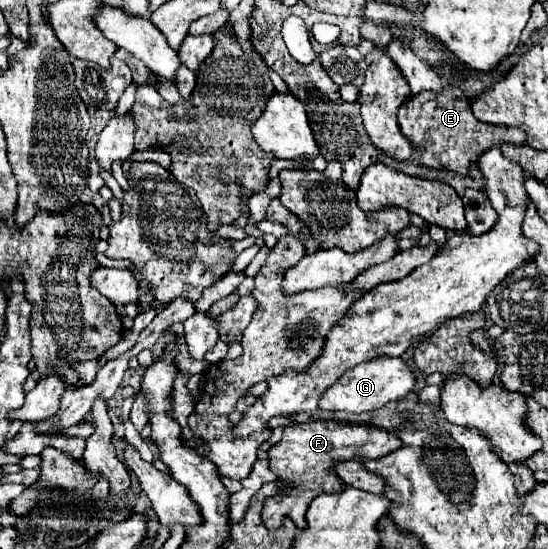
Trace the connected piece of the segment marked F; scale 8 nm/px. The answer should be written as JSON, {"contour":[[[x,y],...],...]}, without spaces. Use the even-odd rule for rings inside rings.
{"contour":[[[307,421],[293,427],[285,427],[283,437],[269,449],[269,467],[279,479],[287,481],[287,491],[269,497],[263,505],[263,523],[267,529],[277,529],[283,517],[291,517],[295,525],[303,527],[303,517],[309,503],[321,493],[341,491],[345,485],[335,473],[335,465],[351,459],[379,459],[399,447],[399,437],[391,429],[365,425],[365,423],[337,423],[337,421]]]}

